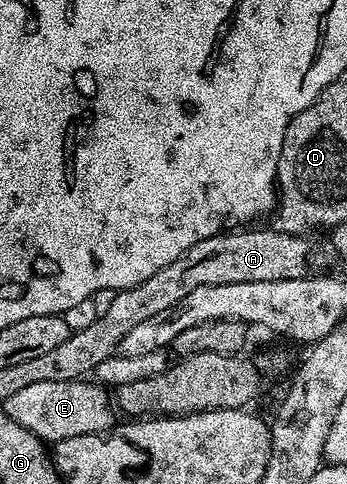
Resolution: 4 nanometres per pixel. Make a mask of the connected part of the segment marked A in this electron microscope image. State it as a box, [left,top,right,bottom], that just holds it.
[39,226,310,382]

